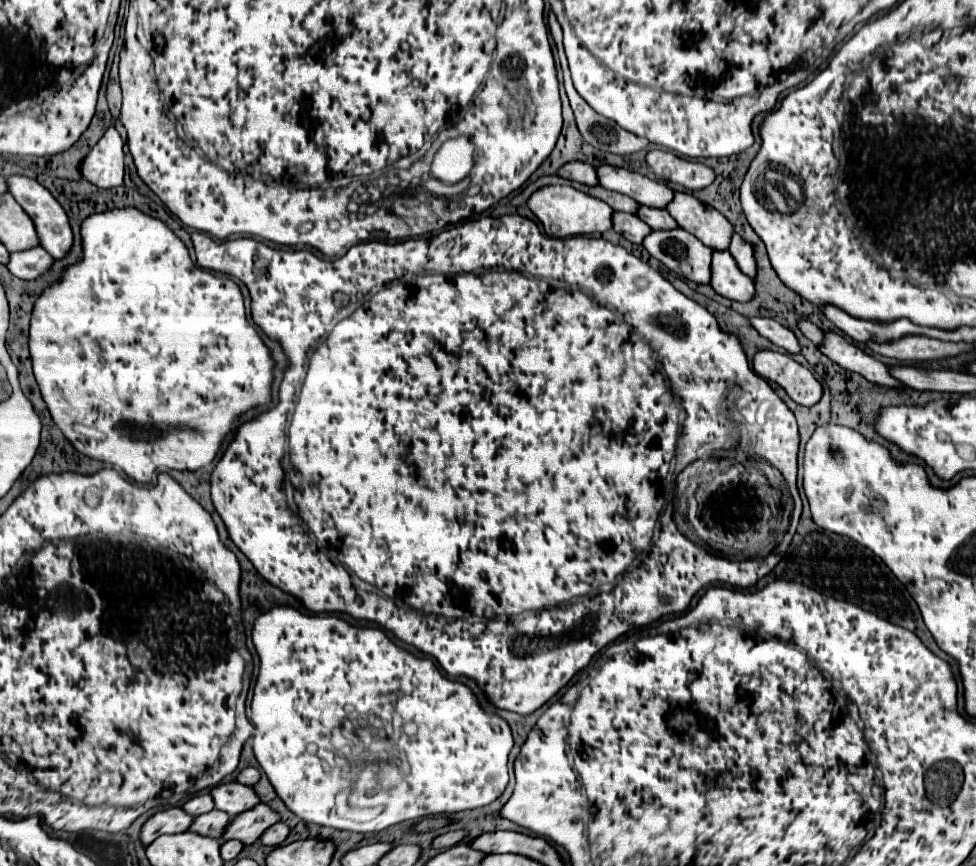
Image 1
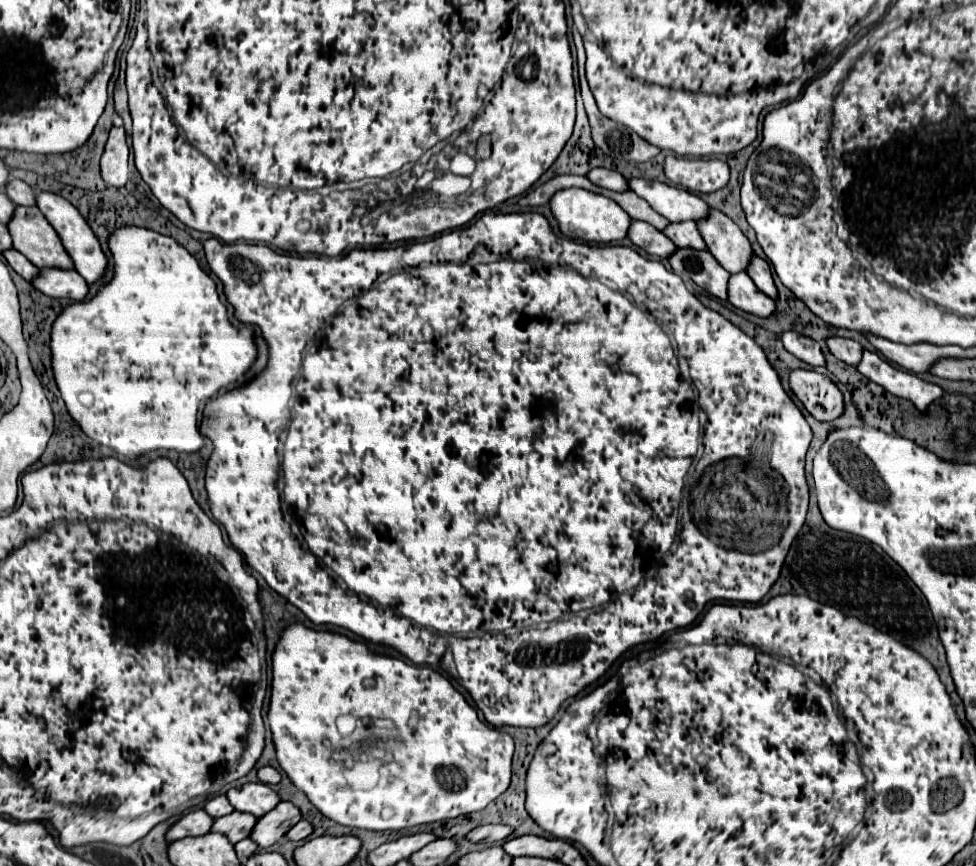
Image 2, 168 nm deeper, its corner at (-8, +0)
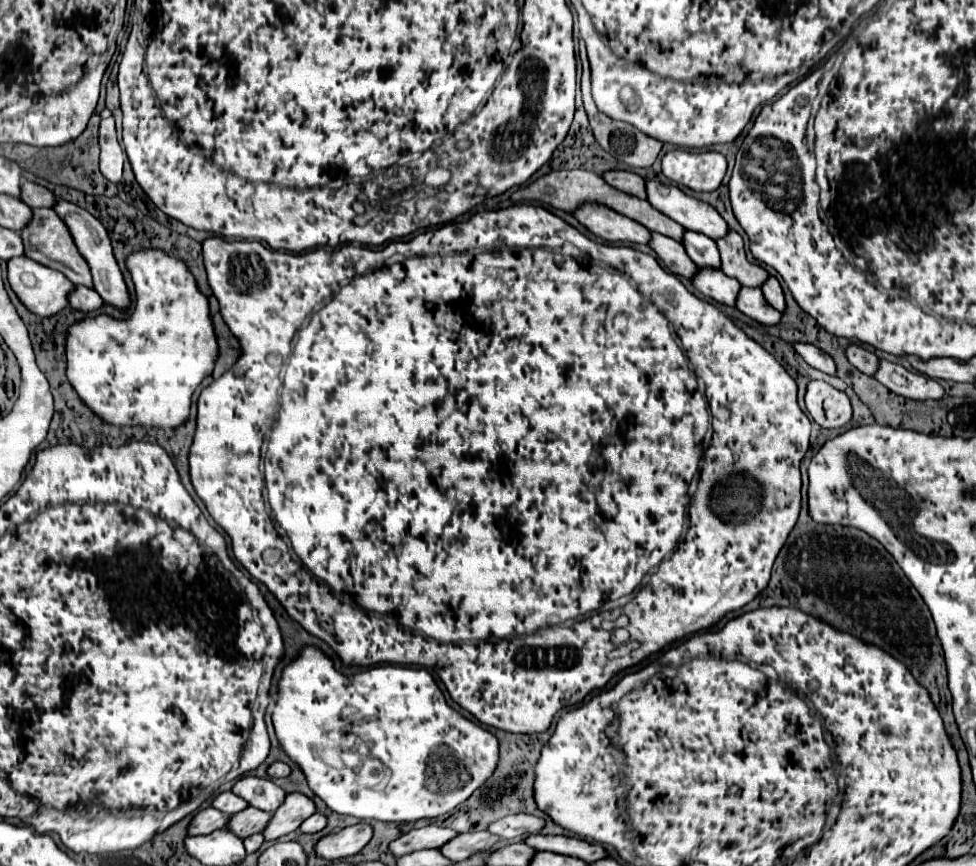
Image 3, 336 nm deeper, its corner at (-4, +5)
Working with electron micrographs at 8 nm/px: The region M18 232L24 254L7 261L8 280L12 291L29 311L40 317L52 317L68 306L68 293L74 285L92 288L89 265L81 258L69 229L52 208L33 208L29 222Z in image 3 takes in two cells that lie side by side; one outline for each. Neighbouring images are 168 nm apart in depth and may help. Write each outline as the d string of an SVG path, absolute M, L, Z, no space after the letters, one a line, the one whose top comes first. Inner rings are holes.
M33 208L29 222L18 232L24 245L25 256L40 265L45 265L54 271L60 271L74 285L92 288L92 275L90 275L89 265L81 258L69 229L65 223L61 222L61 218L53 212L52 208Z
M25 254L20 257L12 257L7 261L8 280L12 291L16 293L23 306L40 317L52 317L68 306L68 293L74 288L74 284L66 279L60 271L54 271L45 265L29 259Z

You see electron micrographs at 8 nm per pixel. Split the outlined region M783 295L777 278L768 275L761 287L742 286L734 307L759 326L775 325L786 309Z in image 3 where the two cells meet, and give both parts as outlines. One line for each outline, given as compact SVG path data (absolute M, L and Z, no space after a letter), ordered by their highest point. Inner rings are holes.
M768 275L766 281L761 285L760 290L762 290L763 296L765 296L765 300L767 300L769 305L777 309L777 311L784 312L786 302L783 296L783 290L777 278Z
M742 286L738 291L734 307L759 326L775 325L782 316L782 312L767 303L760 287Z

